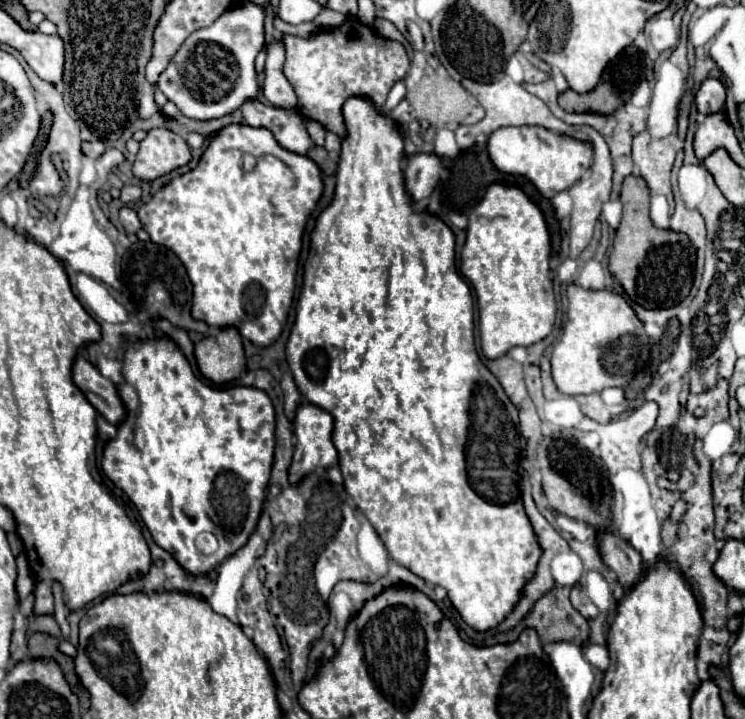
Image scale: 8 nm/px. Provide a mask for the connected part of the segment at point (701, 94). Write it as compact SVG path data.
M706 78L696 94L696 108L700 114L716 114L724 110L726 88L718 78Z

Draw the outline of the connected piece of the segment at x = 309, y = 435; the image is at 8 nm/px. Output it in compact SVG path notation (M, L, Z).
M302 404L298 408L294 420L294 434L298 442L296 442L292 464L288 466L288 480L292 486L300 484L300 480L304 480L304 476L310 476L316 468L330 468L338 464L338 452L332 442L332 430L334 430L334 420L326 410L314 404Z

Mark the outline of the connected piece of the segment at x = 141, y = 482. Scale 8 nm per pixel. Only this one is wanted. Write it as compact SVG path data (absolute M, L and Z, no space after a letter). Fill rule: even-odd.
M168 338L128 342L122 374L126 384L118 386L118 392L128 408L128 418L118 426L118 436L106 444L102 470L134 502L154 542L188 574L208 576L218 570L224 558L242 550L256 530L274 464L274 406L266 392L258 388L214 390L204 384L194 376L180 348ZM202 532L218 538L220 546L214 554L198 550L196 538Z

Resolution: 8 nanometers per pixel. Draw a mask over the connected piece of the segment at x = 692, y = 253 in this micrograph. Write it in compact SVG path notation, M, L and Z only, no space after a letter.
M628 176L622 184L622 222L614 236L610 274L622 284L632 302L642 308L672 308L682 302L694 280L696 250L686 234L656 228L648 216L648 186L640 176Z

